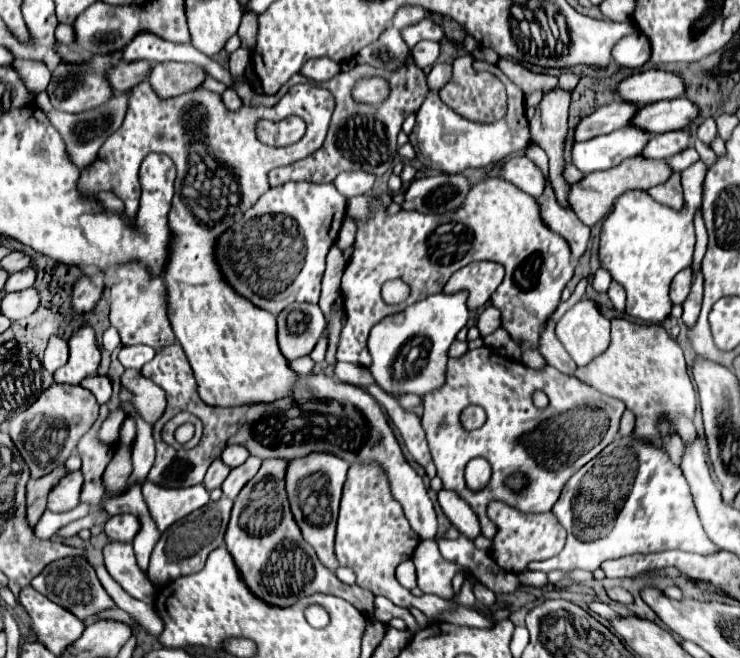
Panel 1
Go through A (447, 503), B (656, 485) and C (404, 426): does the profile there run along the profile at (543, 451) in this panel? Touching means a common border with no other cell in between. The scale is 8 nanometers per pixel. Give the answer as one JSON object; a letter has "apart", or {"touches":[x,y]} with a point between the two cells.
{"A":{"touches":[468,505]},"B":{"touches":[579,469]},"C":{"touches":[428,445]}}

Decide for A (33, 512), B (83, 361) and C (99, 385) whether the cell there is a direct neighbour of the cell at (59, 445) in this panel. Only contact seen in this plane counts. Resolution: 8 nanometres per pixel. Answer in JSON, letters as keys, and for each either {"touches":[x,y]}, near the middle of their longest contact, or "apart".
{"A":{"touches":[47,473]},"B":{"touches":[66,383]},"C":{"touches":[91,392]}}

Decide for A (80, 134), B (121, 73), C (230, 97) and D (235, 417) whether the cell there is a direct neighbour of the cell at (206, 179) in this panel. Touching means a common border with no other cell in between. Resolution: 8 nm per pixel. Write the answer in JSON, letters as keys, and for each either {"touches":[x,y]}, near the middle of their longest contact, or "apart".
{"A":{"touches":[113,133]},"B":{"touches":[138,84]},"C":{"touches":[227,107]},"D":{"touches":[228,406]}}

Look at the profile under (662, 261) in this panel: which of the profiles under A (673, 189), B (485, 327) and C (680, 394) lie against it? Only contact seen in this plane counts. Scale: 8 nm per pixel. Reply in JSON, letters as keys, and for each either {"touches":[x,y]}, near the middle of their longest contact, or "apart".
{"A":{"touches":[668,205]},"B":"apart","C":{"touches":[646,322]}}

